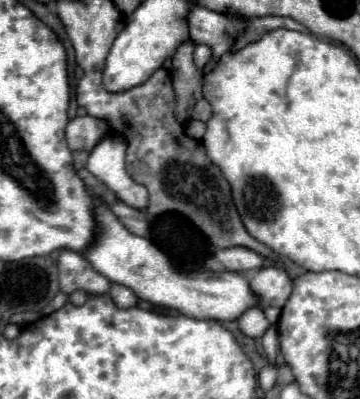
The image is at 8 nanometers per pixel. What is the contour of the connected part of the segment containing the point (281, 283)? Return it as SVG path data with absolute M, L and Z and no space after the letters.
M263 266L249 276L249 286L257 296L257 306L261 310L269 306L283 308L291 294L291 284L293 280L289 278L289 274L283 268L275 266Z

